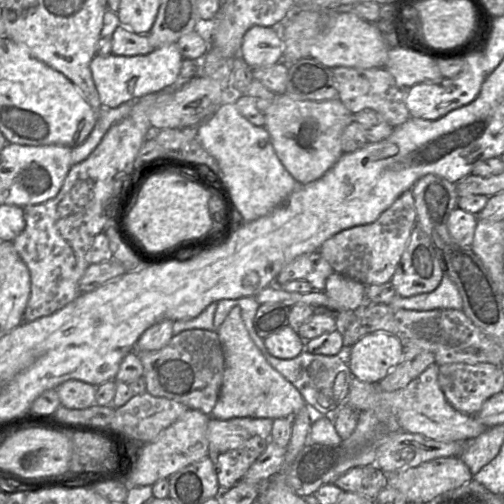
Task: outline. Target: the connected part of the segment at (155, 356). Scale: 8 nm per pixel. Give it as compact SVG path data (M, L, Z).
M191 329L171 338L160 350L138 352L143 366L146 391L211 415L219 397L225 369L225 357L217 331Z

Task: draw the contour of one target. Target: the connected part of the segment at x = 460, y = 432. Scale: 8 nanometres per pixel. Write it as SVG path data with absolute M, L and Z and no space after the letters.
M433 363L404 388L386 392L378 383L367 383L352 377L346 402L357 412L370 409L391 409L399 422L400 431L421 434L443 441L469 441L488 429L475 416L455 410L446 400L438 383L439 365Z

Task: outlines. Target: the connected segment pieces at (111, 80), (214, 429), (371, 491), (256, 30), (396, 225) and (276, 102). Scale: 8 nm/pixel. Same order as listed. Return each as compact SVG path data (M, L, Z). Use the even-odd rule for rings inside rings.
M177 43L168 44L146 55L122 56L109 54L95 55L90 63L93 80L103 108L116 108L128 101L135 101L142 96L158 93L180 81L183 56Z
M211 417L206 437L209 442L210 457L214 459L221 453L239 448L251 437L251 434L244 428L231 424L229 420L223 421Z
M375 465L355 467L340 476L334 485L343 492L363 495L374 500L387 487L387 476Z
M253 26L243 36L239 56L251 67L267 67L282 61L284 44L272 27Z
M407 190L374 222L336 233L321 245L318 252L337 273L358 280L366 286L384 284L391 281L416 221L415 200L412 190Z
M276 94L264 116L264 127L280 162L299 185L306 185L321 178L342 156L342 132L354 114L337 98L311 101Z

